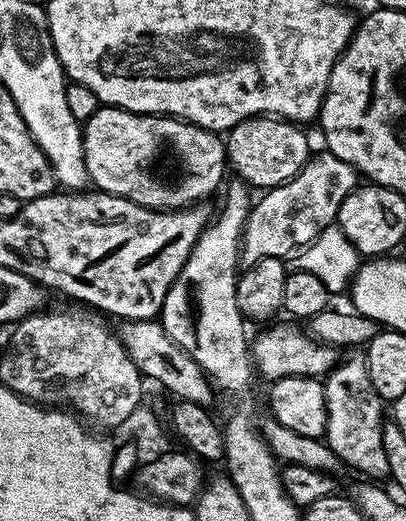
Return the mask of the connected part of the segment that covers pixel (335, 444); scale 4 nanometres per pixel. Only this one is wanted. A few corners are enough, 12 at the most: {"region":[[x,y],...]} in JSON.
{"region":[[365,356],[324,378],[324,440],[343,466],[389,478],[382,396]]}

